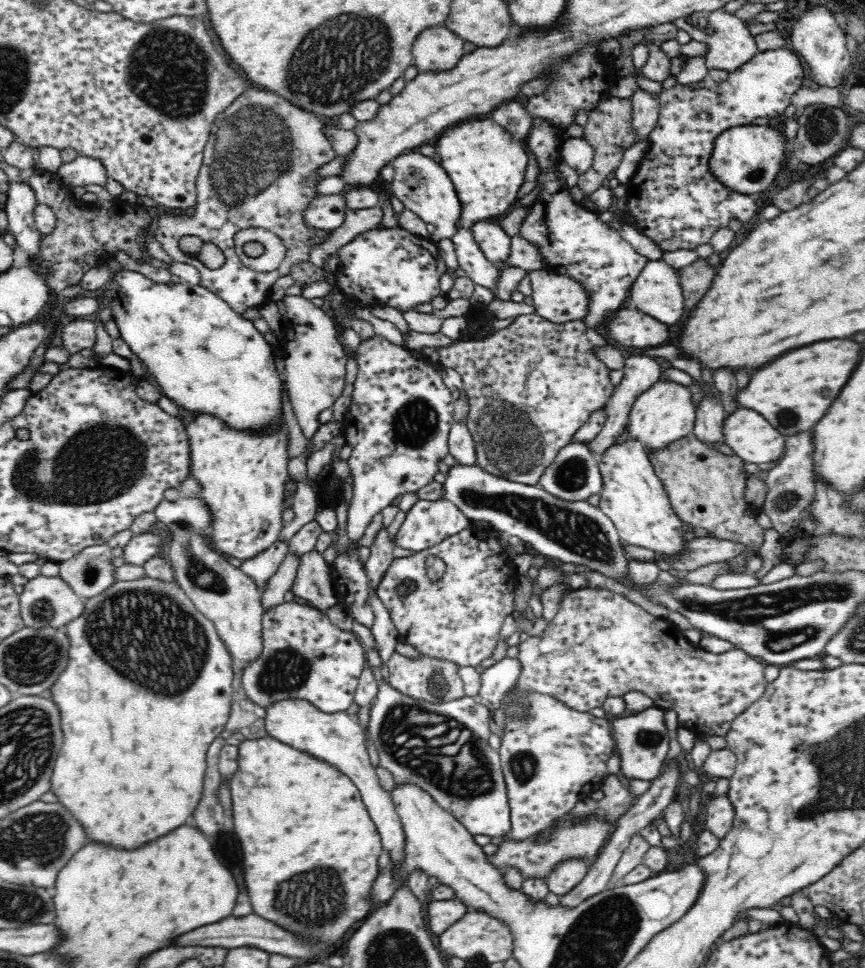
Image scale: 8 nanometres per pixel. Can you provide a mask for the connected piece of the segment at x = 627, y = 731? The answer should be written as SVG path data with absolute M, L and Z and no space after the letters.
M648 706L644 710L626 717L611 719L613 737L619 750L621 771L626 778L634 780L654 780L659 776L670 740L677 736L676 732L668 731L664 724L664 710L658 706Z

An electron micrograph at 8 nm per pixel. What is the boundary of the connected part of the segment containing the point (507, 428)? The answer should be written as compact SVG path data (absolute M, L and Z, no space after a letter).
M532 313L502 324L496 334L484 340L456 339L449 346L438 347L439 363L460 373L464 381L463 396L468 397L470 407L464 422L474 439L476 465L498 478L536 486L558 451L572 442L576 431L594 410L605 409L614 394L611 368L594 353L594 348L610 344L615 345L603 334L586 327L583 321L554 324Z

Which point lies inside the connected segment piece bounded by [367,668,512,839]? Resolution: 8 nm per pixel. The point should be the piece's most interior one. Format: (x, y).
(431, 744)

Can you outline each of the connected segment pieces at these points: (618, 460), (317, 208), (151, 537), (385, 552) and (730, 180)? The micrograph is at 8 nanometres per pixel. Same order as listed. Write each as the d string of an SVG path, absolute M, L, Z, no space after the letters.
M638 439L612 445L599 457L599 471L603 480L599 509L618 530L621 540L633 546L654 551L662 560L682 556L686 552L685 525L674 514L666 487L655 473L649 454Z
M344 192L315 196L304 210L305 225L316 230L340 228L346 214Z
M165 530L164 535L158 536L158 534L153 534L153 531L150 533L134 535L132 540L128 542L128 545L124 546L124 555L119 563L132 564L134 566L143 566L150 558L157 557L161 552L161 547L163 544L164 536L167 535Z
M382 527L376 538L374 538L374 544L370 547L370 558L364 565L365 573L369 580L369 587L375 590L375 594L377 594L378 584L382 582L381 580L386 574L386 570L395 560L394 547L389 528Z
M756 121L752 124L732 126L719 134L710 155L710 173L722 185L742 195L757 196L776 182L786 161L784 137L778 133L777 122Z

